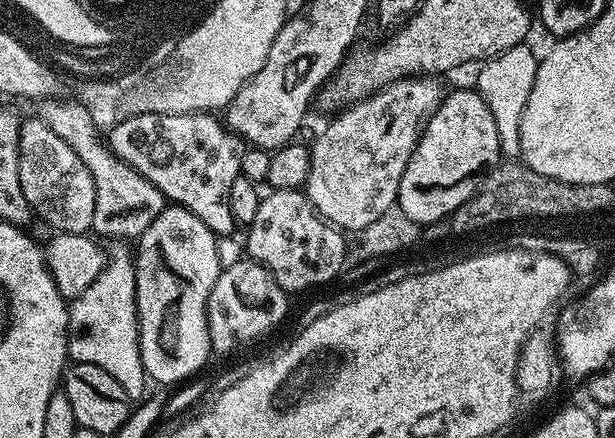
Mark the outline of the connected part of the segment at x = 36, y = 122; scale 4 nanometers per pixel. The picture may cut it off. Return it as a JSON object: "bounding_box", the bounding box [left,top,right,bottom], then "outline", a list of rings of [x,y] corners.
{"bounding_box":[18,118,96,234],"outline":[[[31,118],[31,120],[23,119],[18,125],[20,130],[20,138],[18,139],[18,157],[20,158],[20,190],[24,190],[24,198],[28,198],[28,206],[31,213],[35,217],[38,216],[46,224],[54,227],[55,233],[71,232],[72,234],[86,234],[94,227],[92,222],[92,210],[96,210],[96,186],[92,184],[92,174],[88,172],[88,166],[84,166],[84,162],[80,162],[80,158],[76,156],[76,150],[72,150],[72,146],[68,146],[68,142],[64,142],[64,138],[58,137],[52,130],[48,130],[48,126],[42,120]]]}

